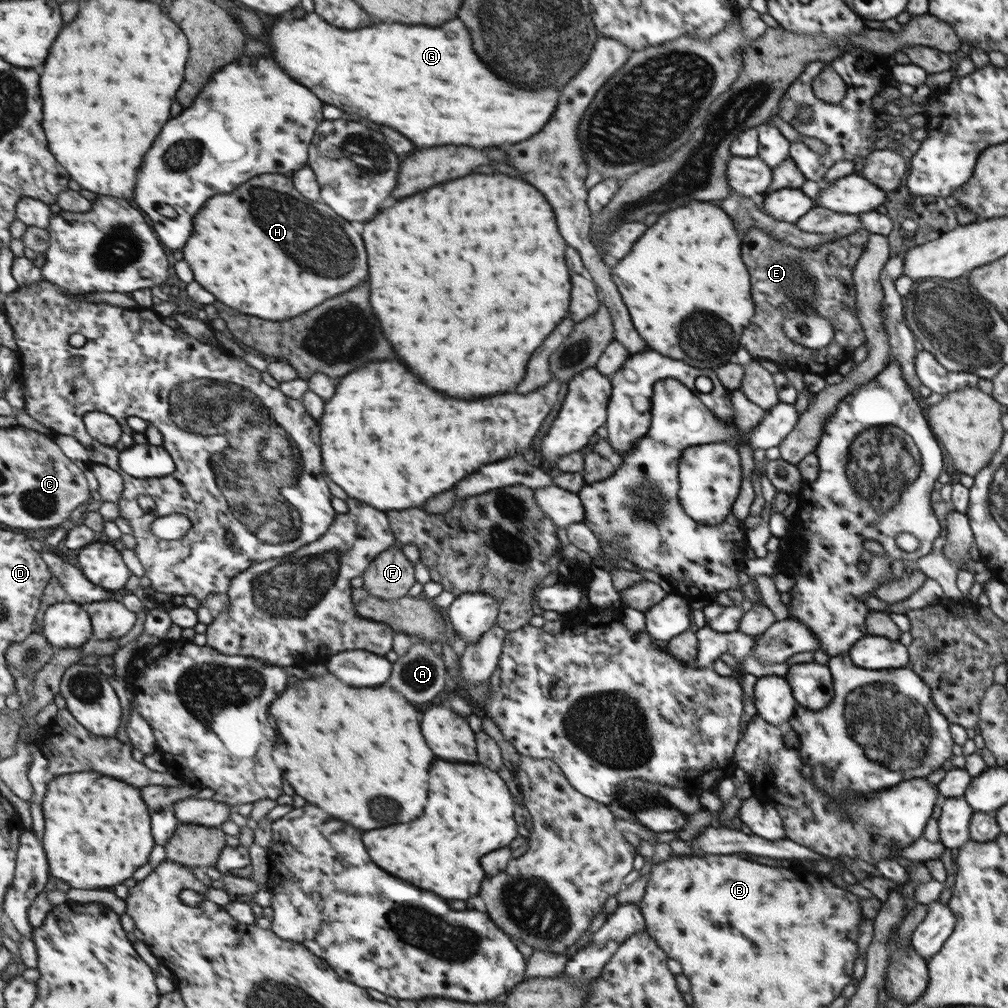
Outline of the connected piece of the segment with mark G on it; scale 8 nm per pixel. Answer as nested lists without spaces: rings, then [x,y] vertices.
[[[309,14],[303,20],[285,22],[279,20],[271,26],[273,58],[301,84],[313,88],[323,102],[333,104],[345,112],[367,116],[377,124],[391,126],[413,140],[417,146],[443,146],[465,144],[477,150],[489,146],[501,146],[505,142],[521,142],[537,134],[547,120],[552,118],[558,106],[556,88],[525,90],[501,80],[501,72],[477,52],[477,44],[471,48],[471,38],[459,20],[449,20],[439,28],[407,26],[407,24],[379,24],[361,30],[341,30],[327,24],[319,14]]]

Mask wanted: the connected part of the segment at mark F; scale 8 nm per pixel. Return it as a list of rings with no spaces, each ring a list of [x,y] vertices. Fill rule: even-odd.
[[[392,546],[372,560],[363,576],[363,587],[384,599],[410,596],[410,590],[417,582],[413,565],[402,549]]]

